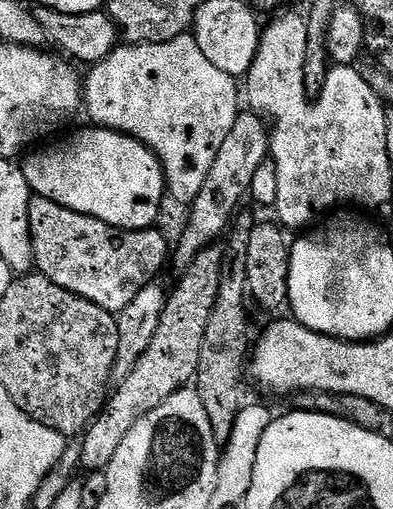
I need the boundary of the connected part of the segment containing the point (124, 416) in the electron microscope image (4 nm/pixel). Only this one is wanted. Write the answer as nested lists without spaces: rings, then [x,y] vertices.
[[[211,246],[185,269],[181,275],[182,285],[175,292],[171,291],[166,298],[166,305],[160,318],[160,326],[156,326],[156,335],[144,350],[144,358],[136,362],[132,374],[122,380],[113,394],[106,401],[102,413],[96,417],[81,439],[82,468],[87,473],[101,472],[116,458],[116,450],[120,450],[120,442],[128,438],[128,430],[136,426],[156,406],[168,402],[172,394],[183,391],[186,384],[195,379],[200,366],[200,354],[204,350],[204,330],[208,330],[208,322],[212,318],[212,310],[216,306],[216,298],[220,294],[224,252],[221,247]]]

